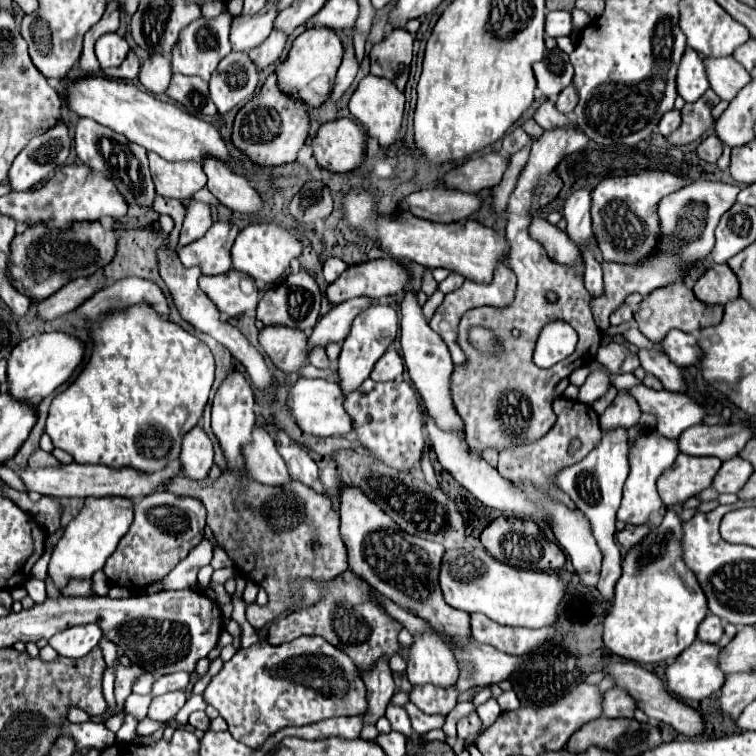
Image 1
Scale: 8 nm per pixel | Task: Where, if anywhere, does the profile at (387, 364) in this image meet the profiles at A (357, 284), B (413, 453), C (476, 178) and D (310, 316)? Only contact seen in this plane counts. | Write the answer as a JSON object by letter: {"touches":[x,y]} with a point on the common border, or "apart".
{"A":"apart","B":{"touches":[385,381]},"C":"apart","D":"apart"}

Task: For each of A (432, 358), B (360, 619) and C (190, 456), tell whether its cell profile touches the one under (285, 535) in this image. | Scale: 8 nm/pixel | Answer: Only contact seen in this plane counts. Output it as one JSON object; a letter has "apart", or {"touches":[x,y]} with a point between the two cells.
{"A":"apart","B":{"touches":[276,618]},"C":{"touches":[194,479]}}

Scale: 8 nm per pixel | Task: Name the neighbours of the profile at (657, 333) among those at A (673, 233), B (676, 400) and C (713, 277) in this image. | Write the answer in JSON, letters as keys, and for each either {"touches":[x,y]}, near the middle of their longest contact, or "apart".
{"A":{"touches":[661,287]},"B":"apart","C":{"touches":[703,301]}}

